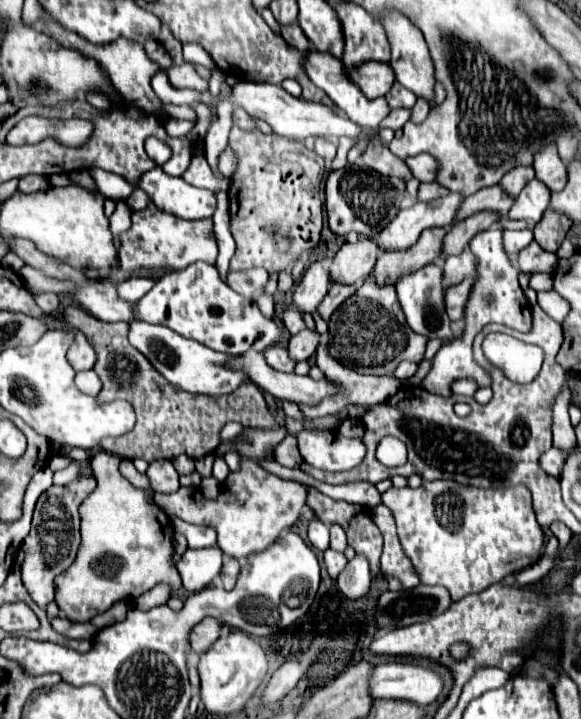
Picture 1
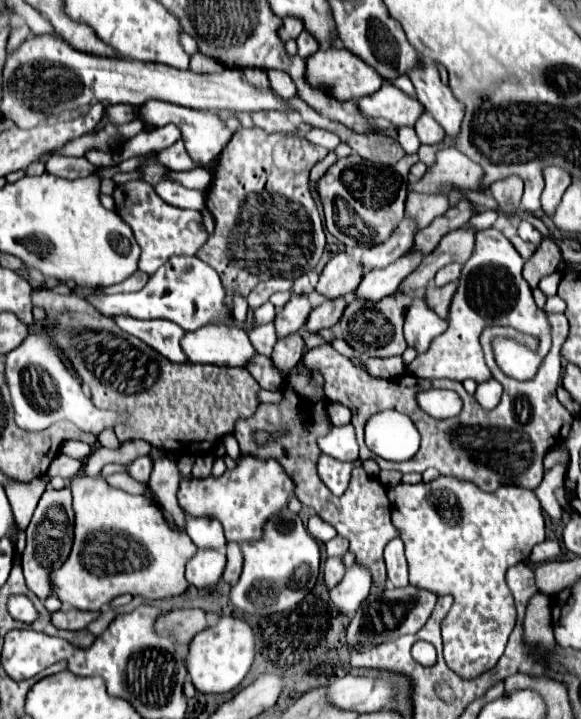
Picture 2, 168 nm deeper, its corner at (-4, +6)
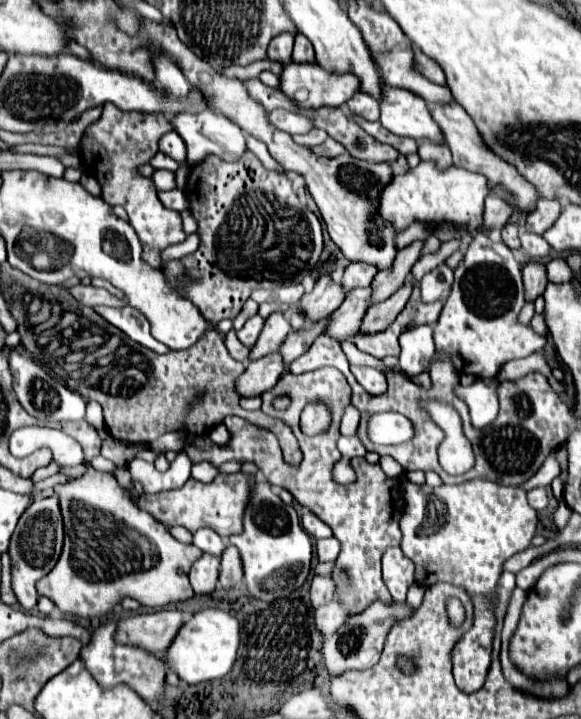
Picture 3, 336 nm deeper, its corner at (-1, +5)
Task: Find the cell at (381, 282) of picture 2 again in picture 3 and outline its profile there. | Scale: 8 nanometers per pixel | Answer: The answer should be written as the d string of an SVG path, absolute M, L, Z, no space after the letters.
M371 286L353 288L351 292L347 292L343 304L331 314L331 322L325 334L329 334L335 340L351 340L353 334L357 334L365 312L371 306L371 296L373 296Z

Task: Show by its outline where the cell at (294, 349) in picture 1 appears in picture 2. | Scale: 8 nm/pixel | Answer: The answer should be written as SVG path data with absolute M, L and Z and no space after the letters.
M292 333L276 343L276 349L272 351L270 359L276 365L276 369L280 369L282 373L290 373L290 369L300 363L304 351L306 349L302 337L298 333Z

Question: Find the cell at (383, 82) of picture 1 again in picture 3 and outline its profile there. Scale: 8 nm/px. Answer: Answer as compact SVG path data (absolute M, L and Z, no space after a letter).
M289 62L289 66L283 68L281 86L279 88L289 98L293 98L297 102L297 106L301 106L301 108L323 108L323 106L339 108L339 106L347 104L349 98L353 98L359 92L359 86L361 86L361 80L355 74L327 72L317 62L313 62L313 64L307 64L307 62L305 64Z

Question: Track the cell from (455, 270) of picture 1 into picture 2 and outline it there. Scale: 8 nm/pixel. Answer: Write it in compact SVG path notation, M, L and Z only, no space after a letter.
M450 263L450 265L442 267L442 269L436 273L436 277L434 277L434 285L436 285L436 287L444 287L446 283L458 281L460 269L462 269L462 265L458 265L458 263Z

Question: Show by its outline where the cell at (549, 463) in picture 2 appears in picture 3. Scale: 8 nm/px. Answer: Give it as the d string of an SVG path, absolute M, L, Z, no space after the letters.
M551 452L551 454L545 458L543 466L539 468L539 472L537 472L533 478L529 478L529 482L525 482L525 486L521 486L521 488L533 490L533 488L537 488L537 486L549 486L559 474L561 474L561 464L559 464L559 460L555 458L555 452Z

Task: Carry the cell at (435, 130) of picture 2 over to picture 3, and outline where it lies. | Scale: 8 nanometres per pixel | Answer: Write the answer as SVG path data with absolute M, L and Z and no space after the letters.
M423 138L423 140L419 140L419 150L417 152L419 152L421 160L433 160L441 168L451 166L451 152L449 152L445 142L433 142L429 138Z

